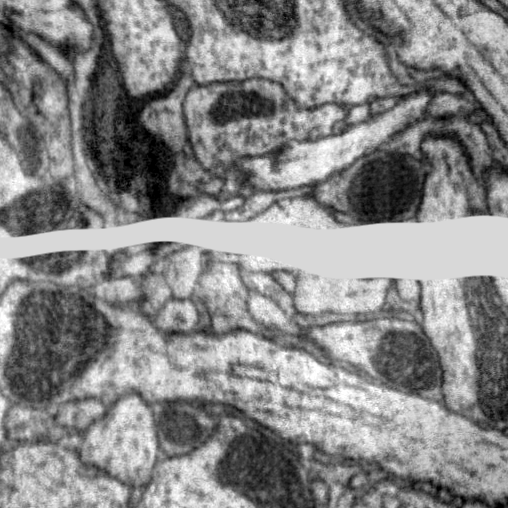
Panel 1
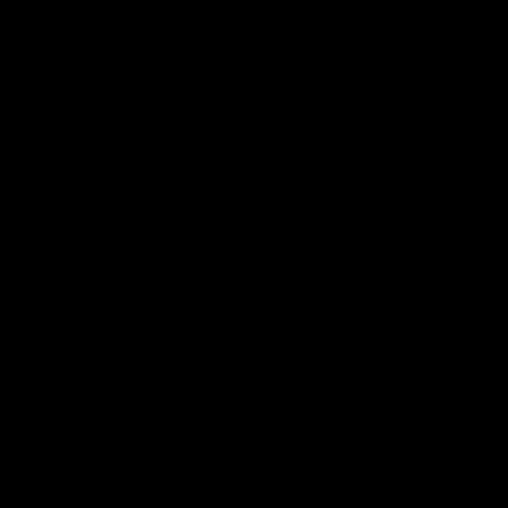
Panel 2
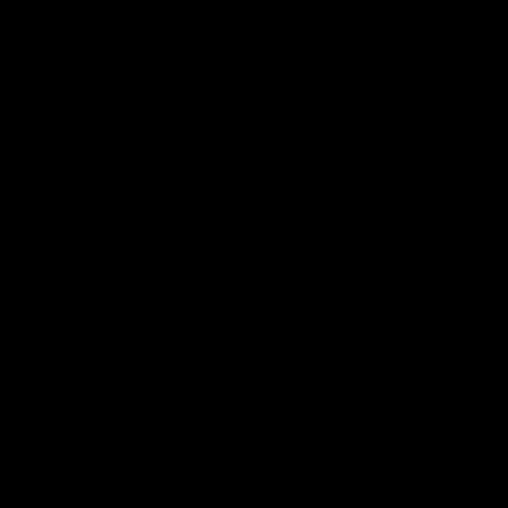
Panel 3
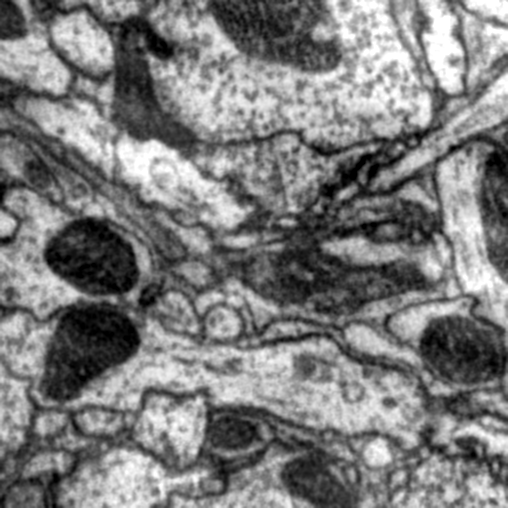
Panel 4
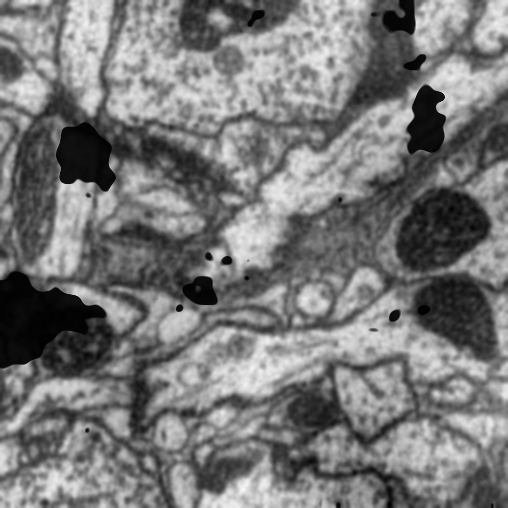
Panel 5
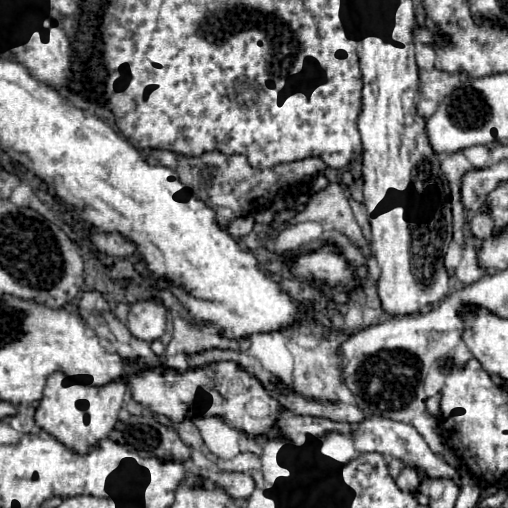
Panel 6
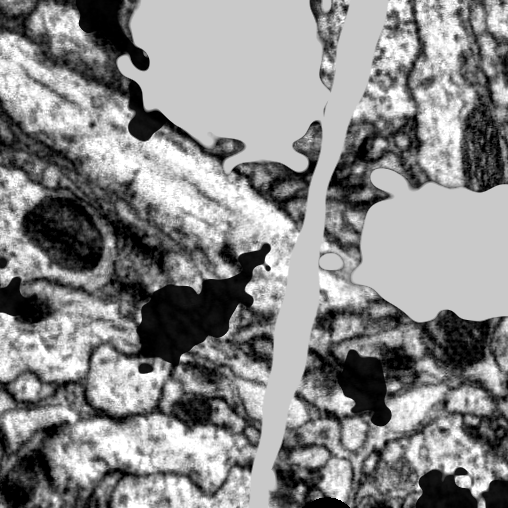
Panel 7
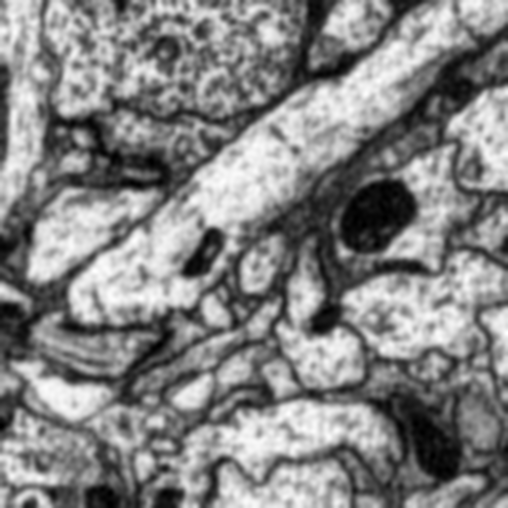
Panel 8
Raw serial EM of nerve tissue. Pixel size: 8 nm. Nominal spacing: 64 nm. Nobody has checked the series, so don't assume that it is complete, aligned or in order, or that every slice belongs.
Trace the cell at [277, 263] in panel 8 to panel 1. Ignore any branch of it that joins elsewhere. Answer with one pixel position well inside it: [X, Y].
[179, 315]

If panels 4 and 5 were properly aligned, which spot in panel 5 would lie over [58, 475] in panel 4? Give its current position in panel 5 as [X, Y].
[491, 443]

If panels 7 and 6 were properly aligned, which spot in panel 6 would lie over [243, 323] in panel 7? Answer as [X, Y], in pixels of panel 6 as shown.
[206, 355]

